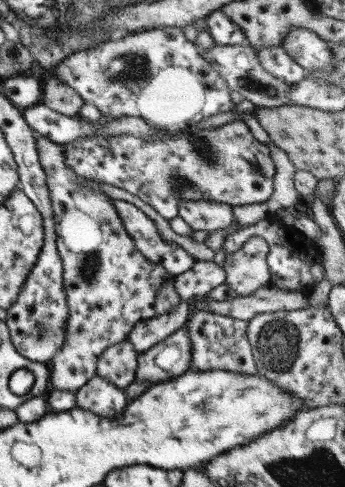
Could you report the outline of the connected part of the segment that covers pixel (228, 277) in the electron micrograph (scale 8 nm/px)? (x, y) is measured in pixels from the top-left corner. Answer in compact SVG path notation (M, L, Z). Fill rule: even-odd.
M251 236L240 248L224 255L225 284L237 296L249 295L269 283L268 250L264 239Z

